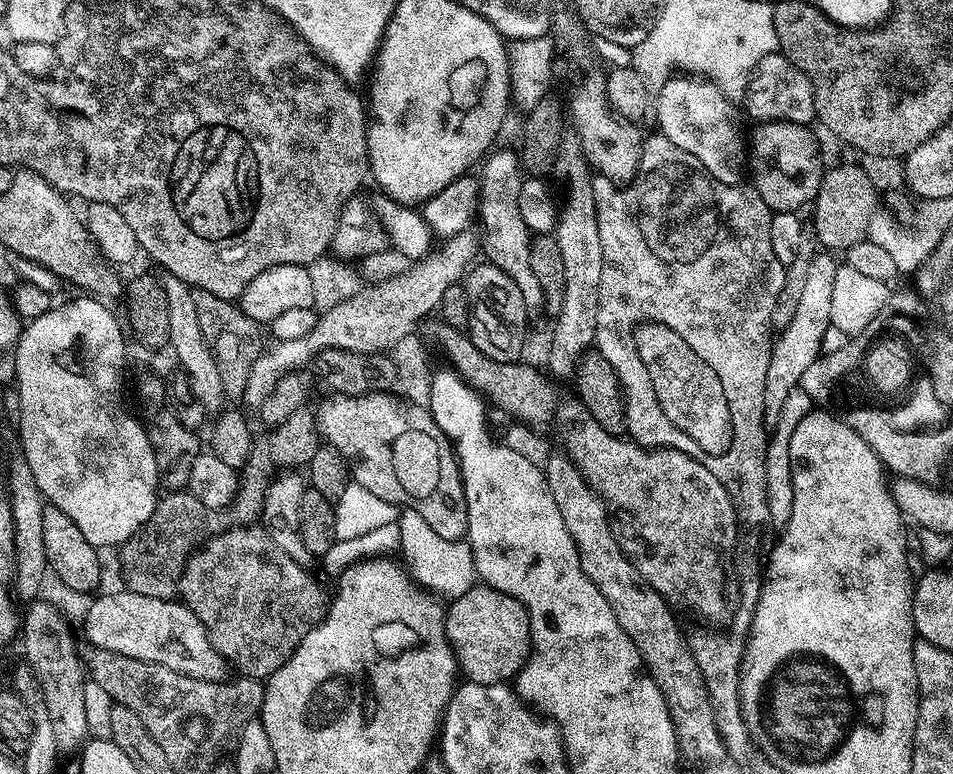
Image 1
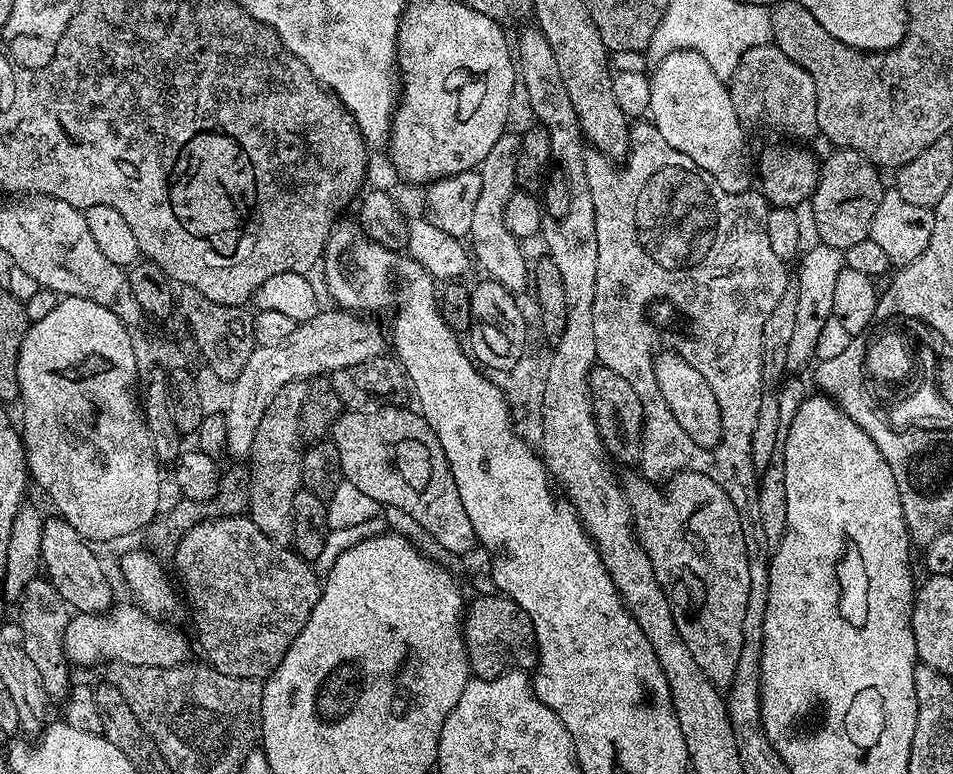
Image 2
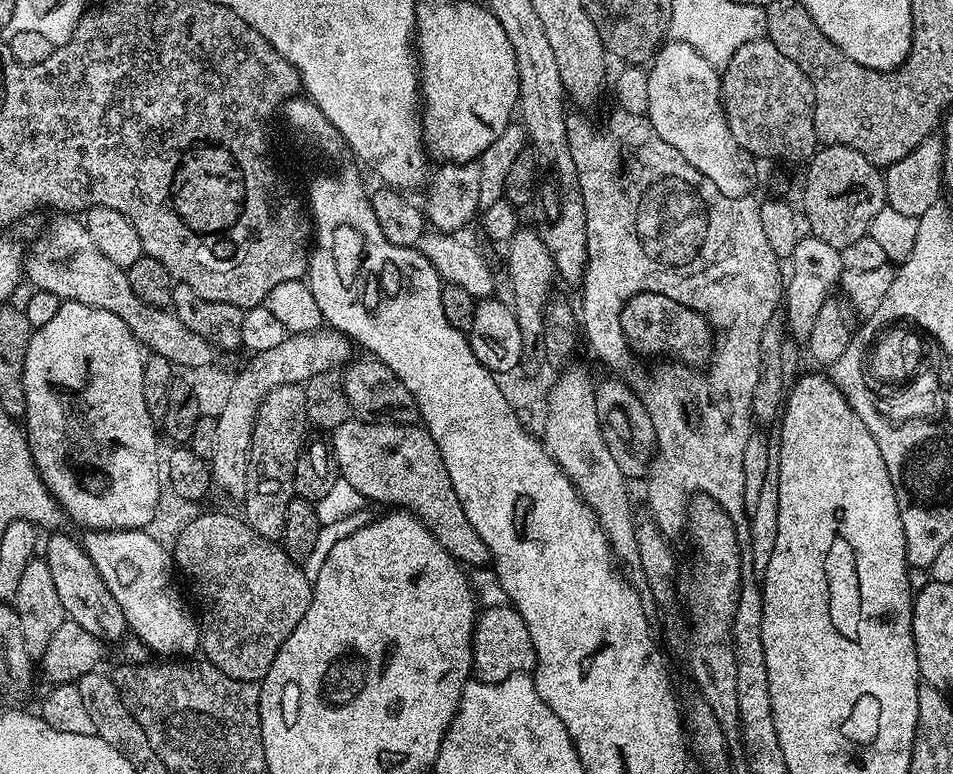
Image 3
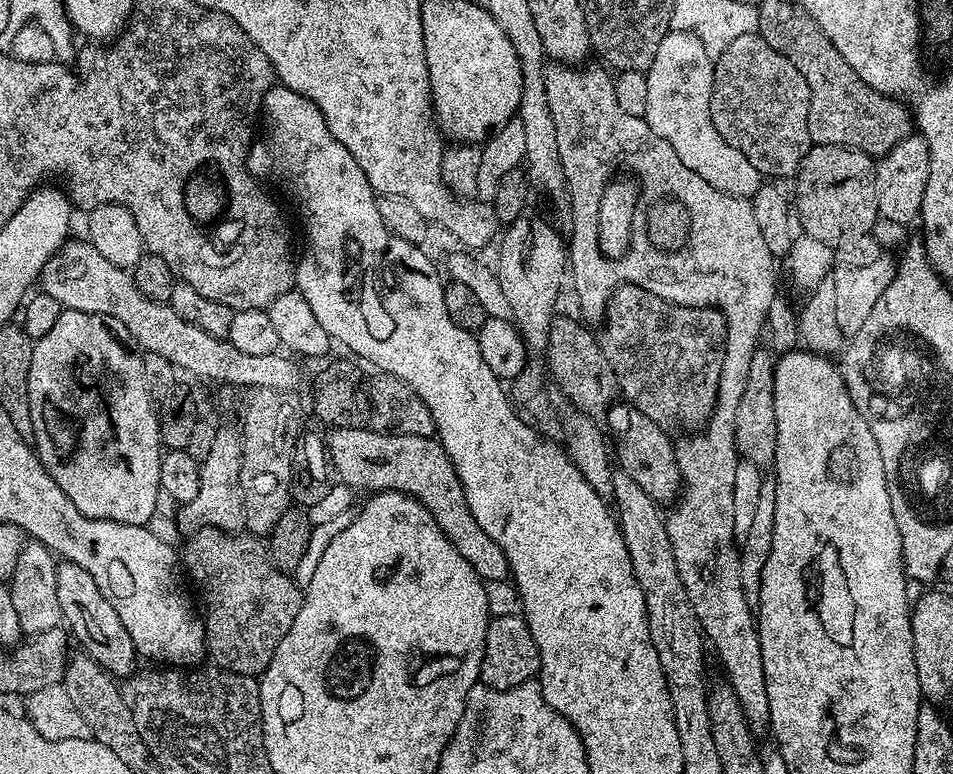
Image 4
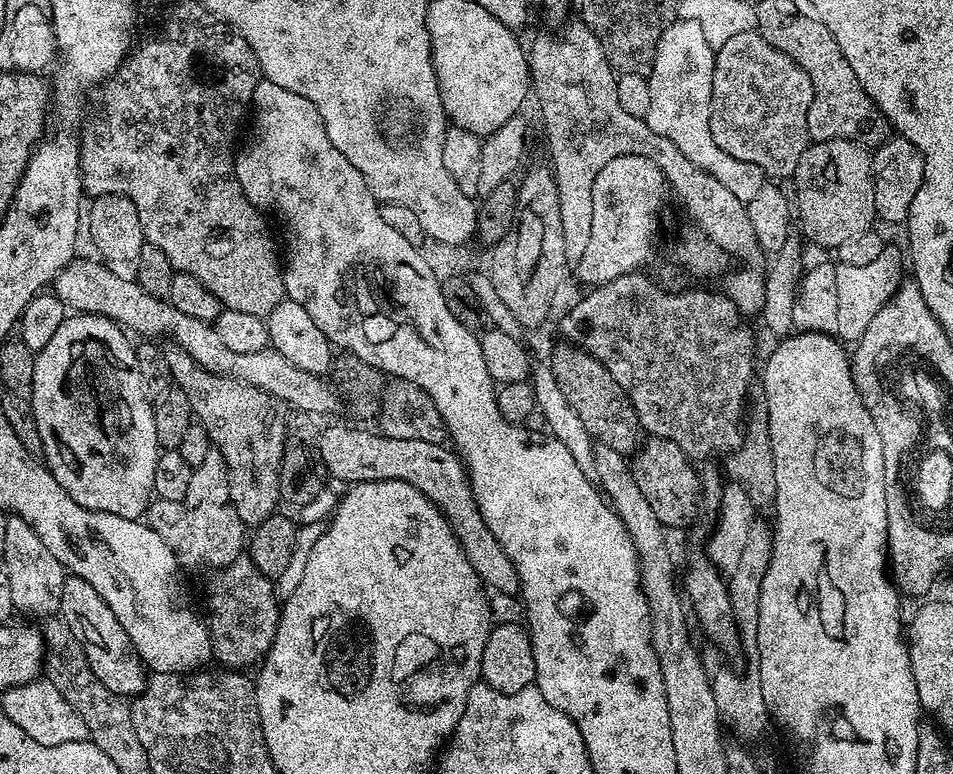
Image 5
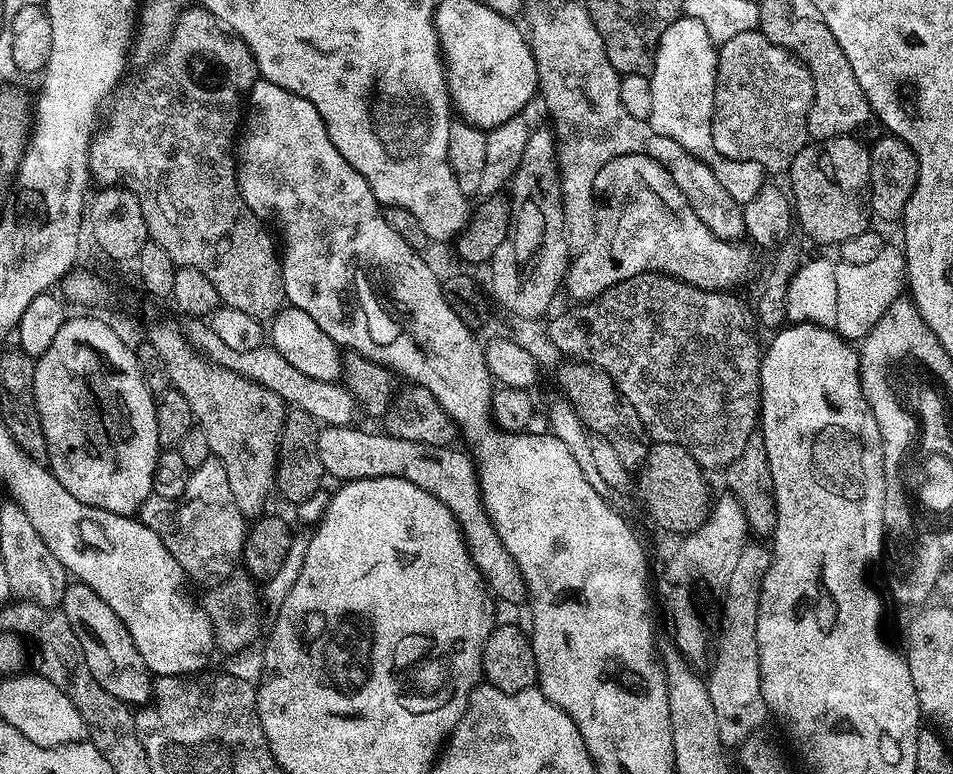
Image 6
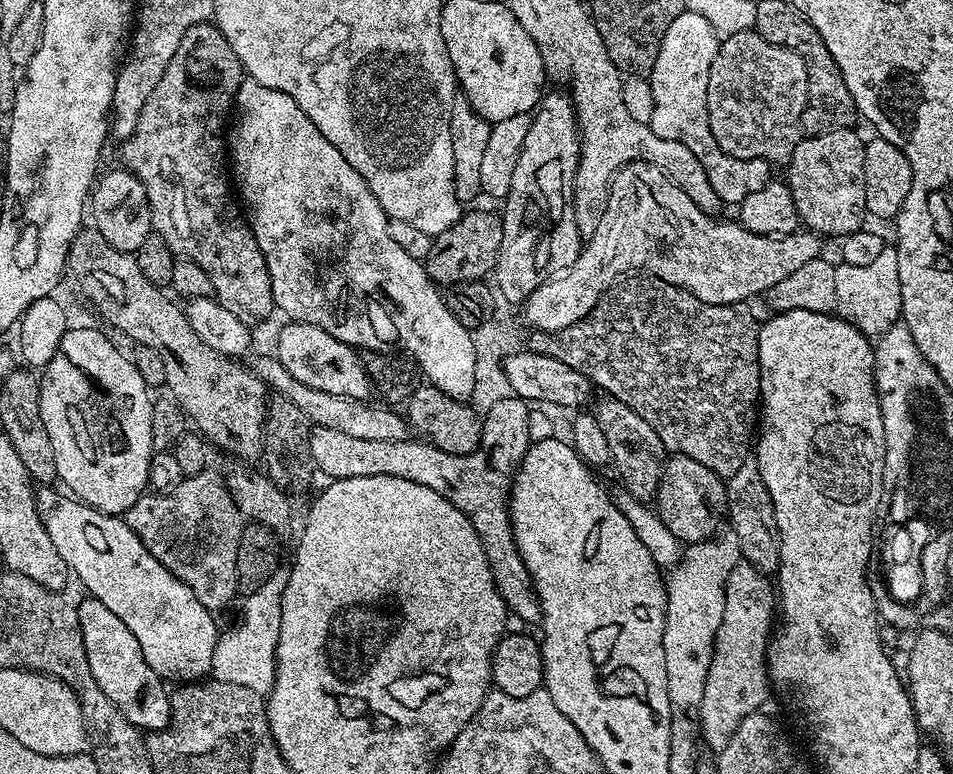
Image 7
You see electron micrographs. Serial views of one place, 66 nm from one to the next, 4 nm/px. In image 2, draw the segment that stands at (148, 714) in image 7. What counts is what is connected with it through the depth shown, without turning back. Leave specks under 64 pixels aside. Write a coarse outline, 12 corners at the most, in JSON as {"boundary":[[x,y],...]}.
{"boundary":[[49,515],[40,562],[76,612],[113,607],[112,584],[89,541]]}

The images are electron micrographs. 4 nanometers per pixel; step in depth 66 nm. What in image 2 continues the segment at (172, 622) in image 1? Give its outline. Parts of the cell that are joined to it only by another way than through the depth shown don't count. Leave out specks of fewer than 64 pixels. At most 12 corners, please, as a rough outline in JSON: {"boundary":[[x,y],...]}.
{"boundary":[[132,602],[76,612],[69,665],[169,668],[188,640]]}

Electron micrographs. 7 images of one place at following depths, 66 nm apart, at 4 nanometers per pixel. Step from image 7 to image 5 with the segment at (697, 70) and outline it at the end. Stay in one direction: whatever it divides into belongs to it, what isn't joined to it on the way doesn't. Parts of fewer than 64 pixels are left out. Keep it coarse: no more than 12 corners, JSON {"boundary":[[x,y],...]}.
{"boundary":[[676,19],[654,54],[654,134],[734,198],[766,177],[710,134],[716,53],[702,26]]}

